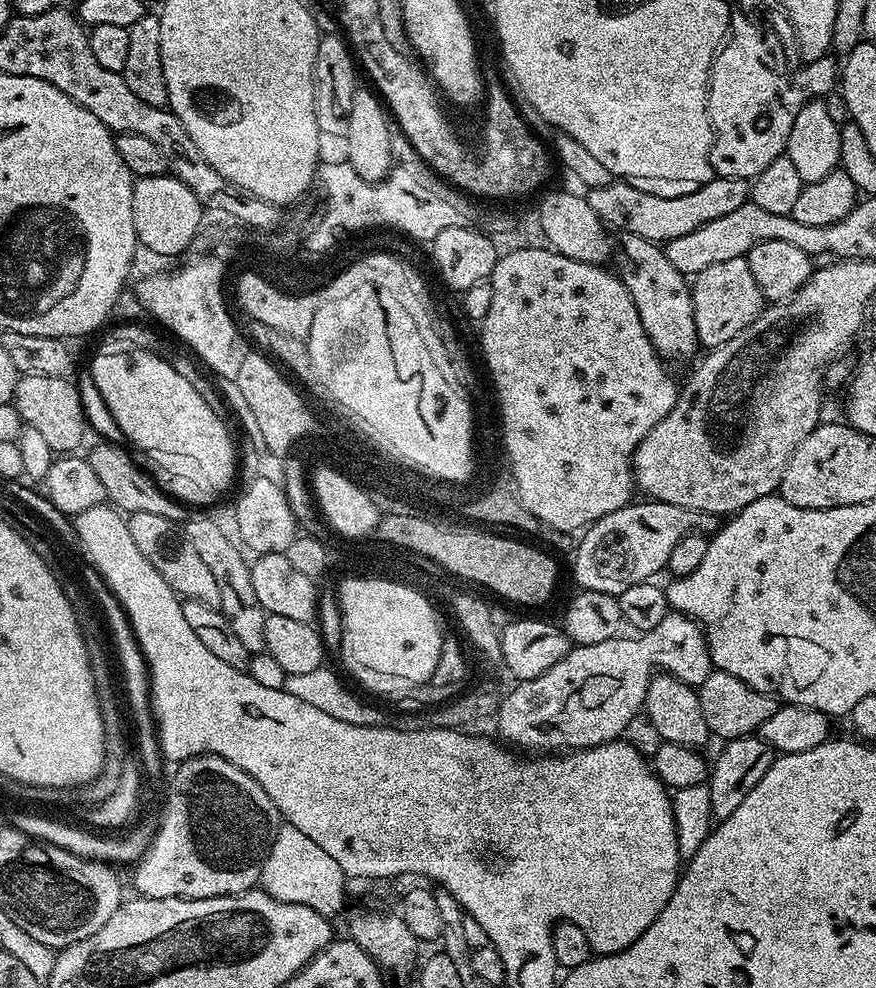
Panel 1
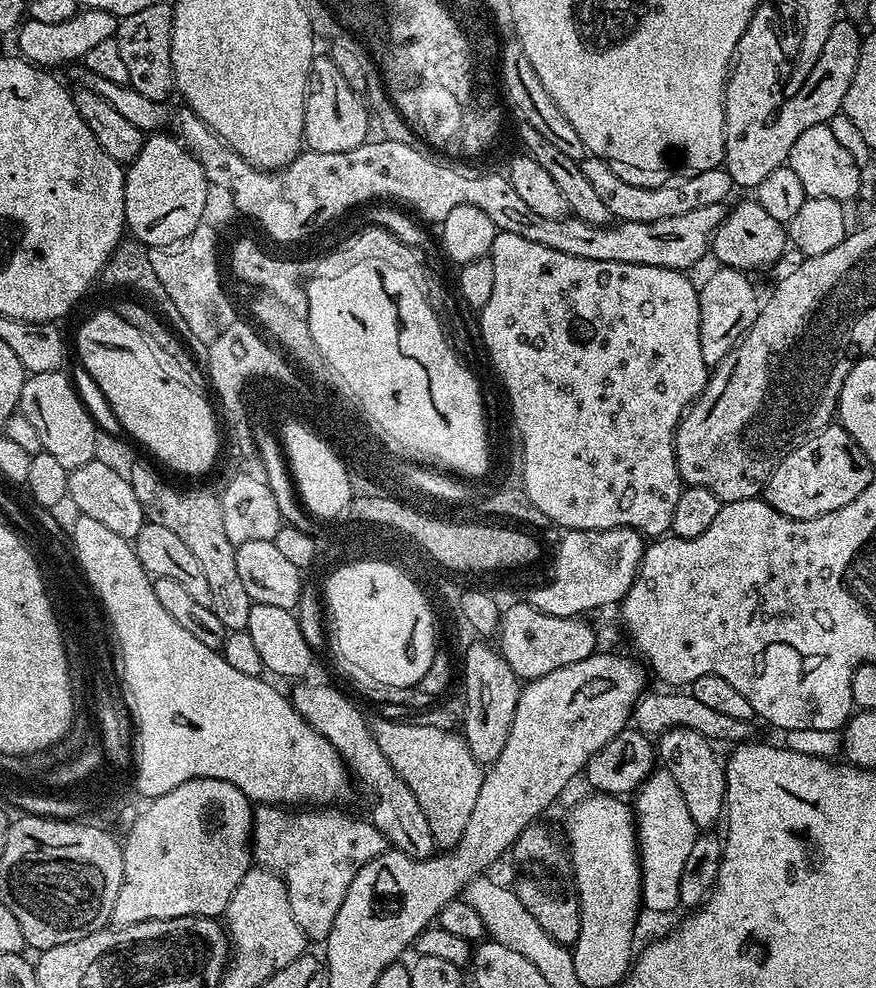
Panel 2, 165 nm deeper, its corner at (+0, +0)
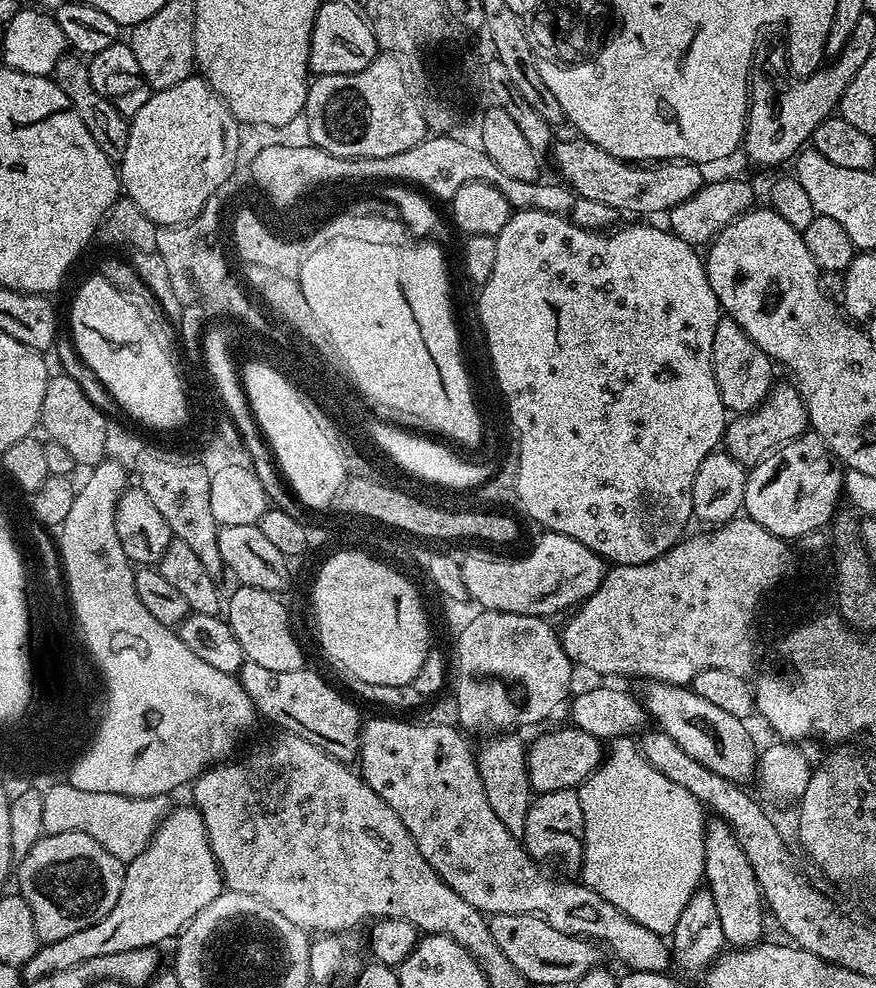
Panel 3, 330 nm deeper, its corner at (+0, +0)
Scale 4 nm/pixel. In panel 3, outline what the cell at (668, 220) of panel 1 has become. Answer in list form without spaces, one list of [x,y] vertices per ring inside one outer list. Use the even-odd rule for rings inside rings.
[[[583,138],[555,141],[550,157],[560,171],[559,179],[572,188],[578,196],[590,198],[594,202],[603,202],[617,214],[633,212],[636,218],[652,218],[655,212],[667,214],[674,206],[694,198],[698,190],[706,183],[705,169],[698,164],[682,160],[656,162],[651,166],[641,166],[636,162],[619,160],[606,150],[594,146],[594,142]]]

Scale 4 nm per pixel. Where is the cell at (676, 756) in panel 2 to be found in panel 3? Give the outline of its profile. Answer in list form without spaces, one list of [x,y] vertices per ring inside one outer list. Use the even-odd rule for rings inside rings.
[[[712,818],[704,825],[704,877],[710,894],[714,894],[714,906],[718,906],[718,918],[722,922],[722,934],[732,948],[751,948],[761,943],[764,932],[766,905],[760,894],[758,878],[746,850],[738,846],[734,830],[724,819]]]

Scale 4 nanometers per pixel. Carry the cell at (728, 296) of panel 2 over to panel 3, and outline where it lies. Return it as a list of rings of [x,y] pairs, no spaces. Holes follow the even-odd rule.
[[[721,318],[714,330],[712,369],[718,382],[718,394],[729,413],[754,412],[764,403],[774,387],[772,368],[774,369],[774,361],[748,337],[738,322]]]

